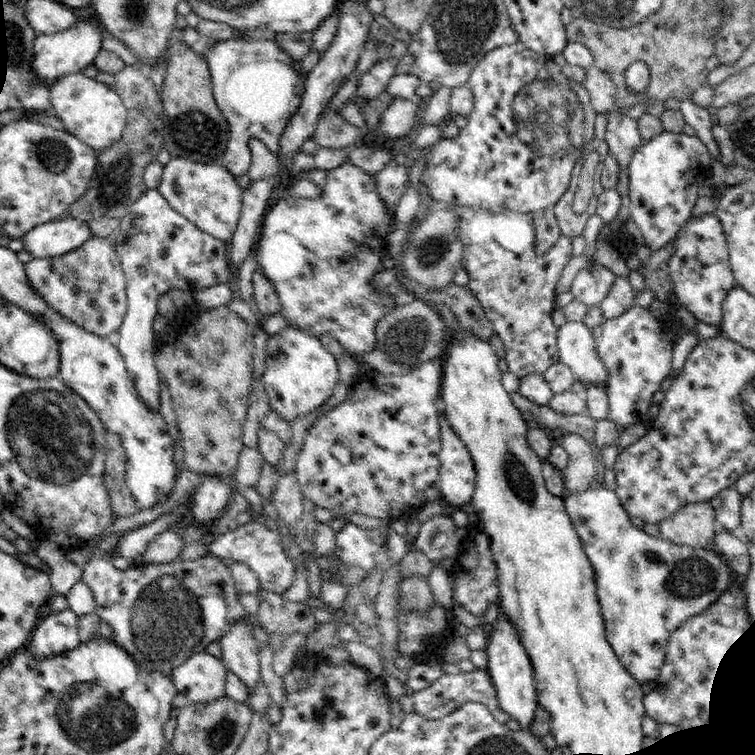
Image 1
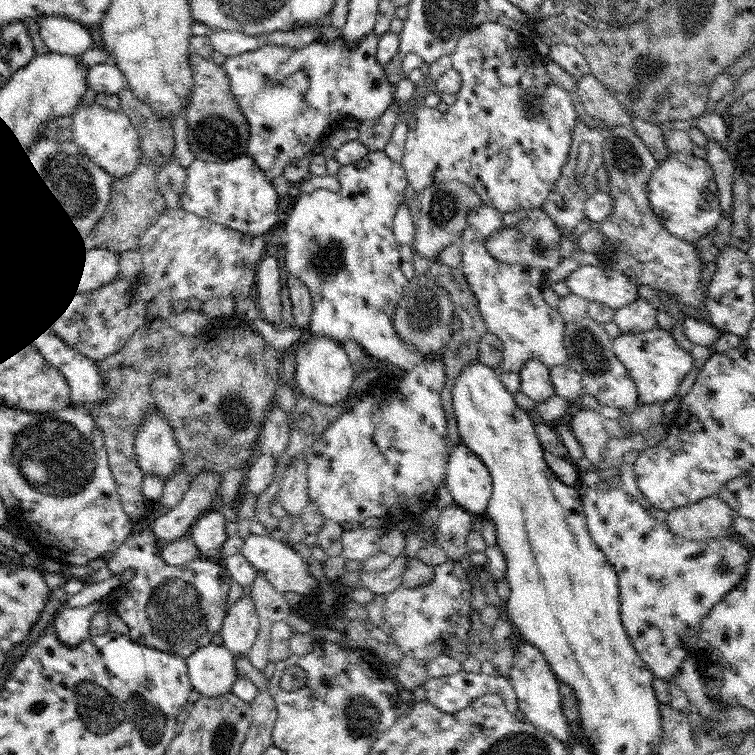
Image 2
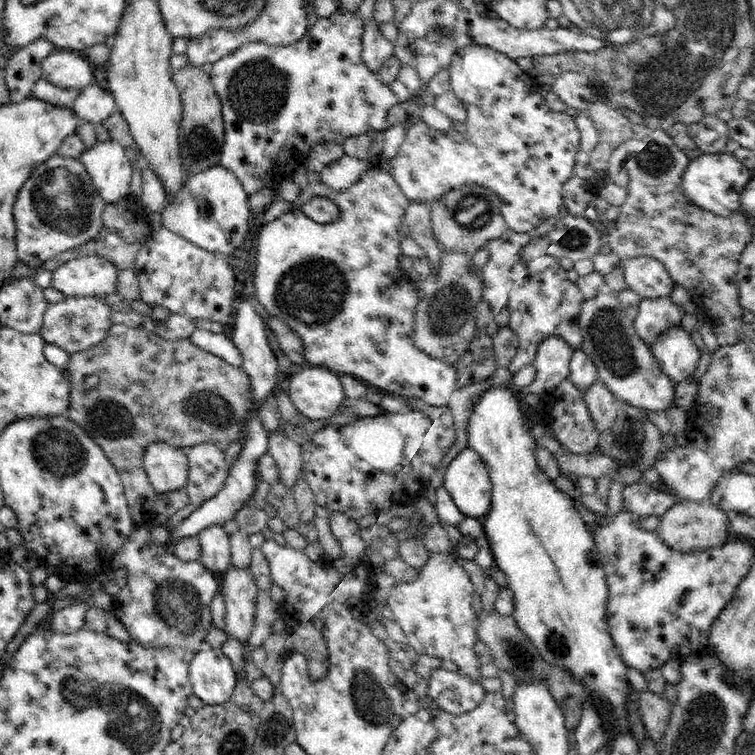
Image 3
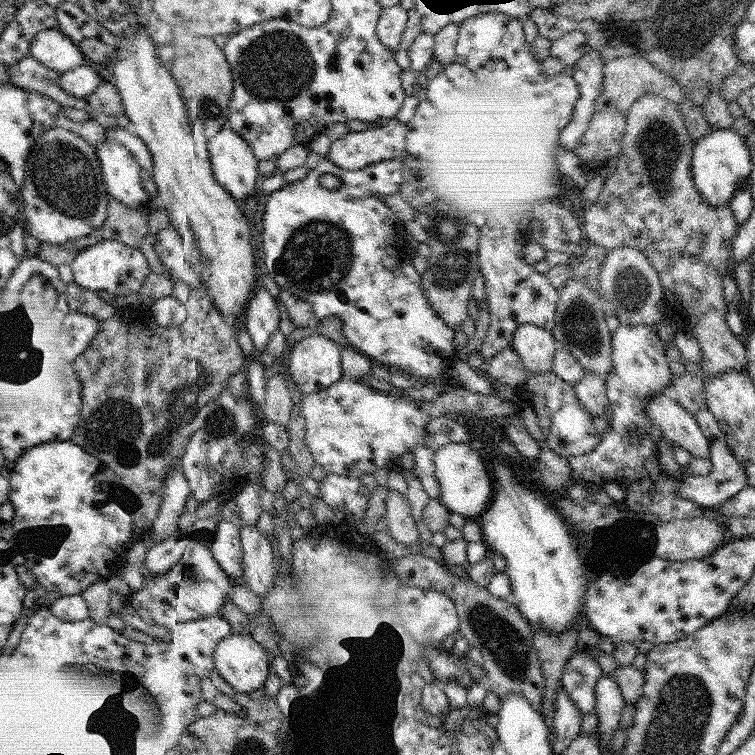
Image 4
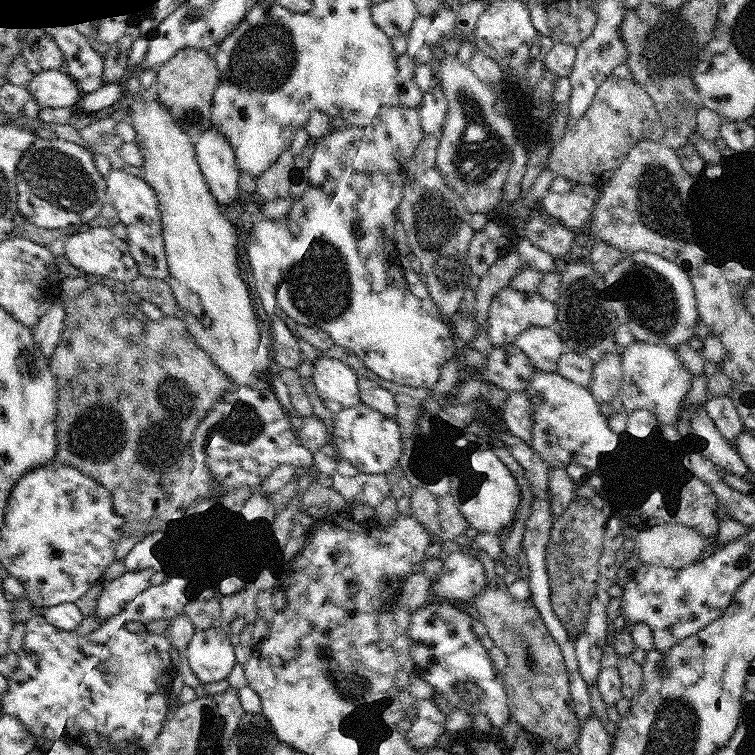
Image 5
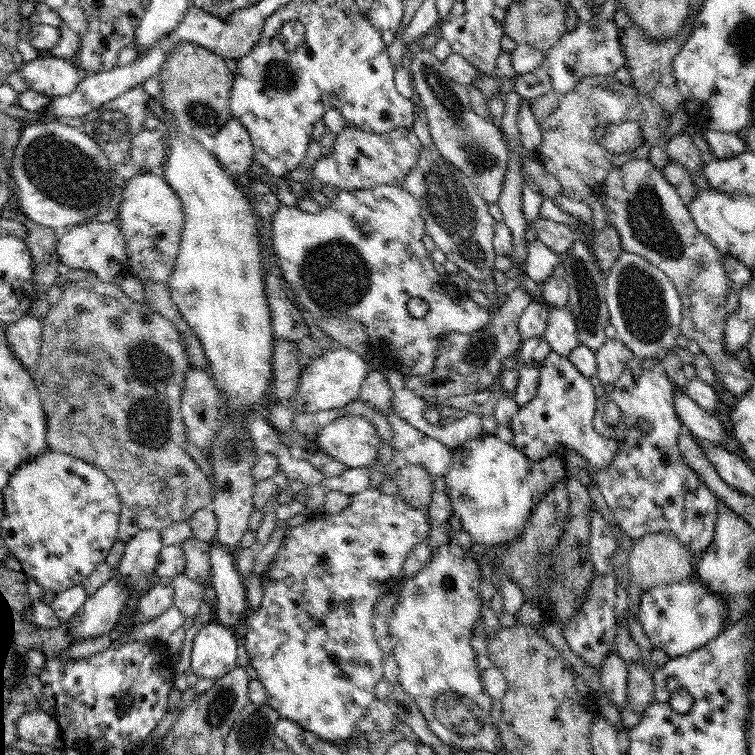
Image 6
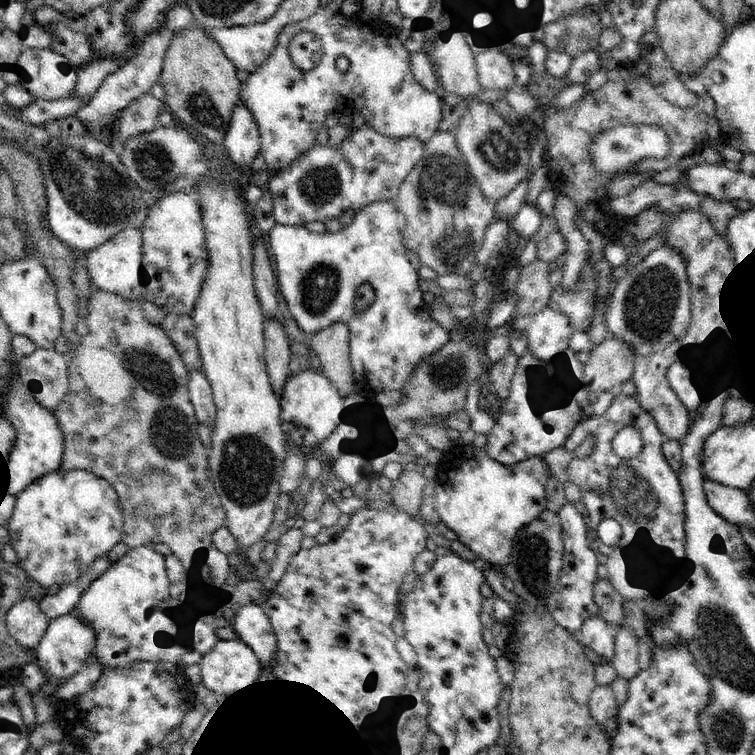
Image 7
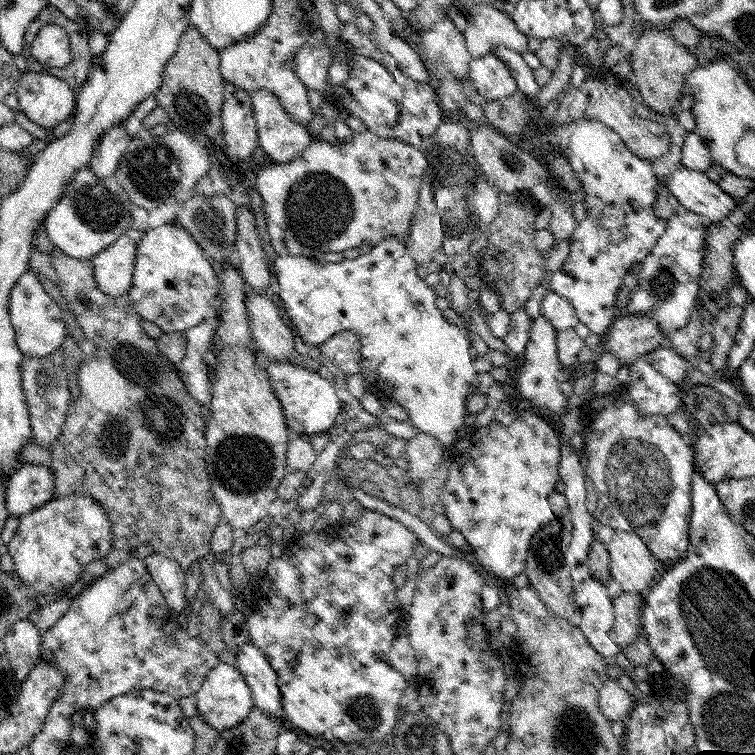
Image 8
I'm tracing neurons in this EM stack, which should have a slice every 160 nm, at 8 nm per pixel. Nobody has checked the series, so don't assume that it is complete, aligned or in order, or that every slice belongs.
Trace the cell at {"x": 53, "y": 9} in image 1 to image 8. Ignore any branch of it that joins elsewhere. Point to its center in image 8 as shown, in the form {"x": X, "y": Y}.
{"x": 47, "y": 101}

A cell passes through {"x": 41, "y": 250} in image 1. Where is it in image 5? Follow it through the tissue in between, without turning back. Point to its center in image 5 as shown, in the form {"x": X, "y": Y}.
{"x": 97, "y": 251}

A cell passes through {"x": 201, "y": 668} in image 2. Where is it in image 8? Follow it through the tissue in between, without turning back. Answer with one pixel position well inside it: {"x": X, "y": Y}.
{"x": 224, "y": 701}

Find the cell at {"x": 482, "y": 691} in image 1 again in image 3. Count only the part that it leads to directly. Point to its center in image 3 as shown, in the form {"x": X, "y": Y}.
{"x": 450, "y": 691}

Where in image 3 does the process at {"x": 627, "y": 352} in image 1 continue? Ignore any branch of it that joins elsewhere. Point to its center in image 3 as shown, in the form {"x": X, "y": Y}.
{"x": 675, "y": 351}

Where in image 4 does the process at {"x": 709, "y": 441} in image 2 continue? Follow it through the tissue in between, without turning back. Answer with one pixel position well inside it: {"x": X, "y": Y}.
{"x": 752, "y": 430}

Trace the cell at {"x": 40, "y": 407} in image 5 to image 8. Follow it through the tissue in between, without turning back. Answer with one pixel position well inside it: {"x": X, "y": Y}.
{"x": 31, "y": 487}

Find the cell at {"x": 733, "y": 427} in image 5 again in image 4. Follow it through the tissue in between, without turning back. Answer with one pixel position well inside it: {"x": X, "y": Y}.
{"x": 728, "y": 479}

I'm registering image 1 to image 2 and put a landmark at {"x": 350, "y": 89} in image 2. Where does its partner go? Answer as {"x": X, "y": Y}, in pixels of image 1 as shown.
{"x": 345, "y": 94}

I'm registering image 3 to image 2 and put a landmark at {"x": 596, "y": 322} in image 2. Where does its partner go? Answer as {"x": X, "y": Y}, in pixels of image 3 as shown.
{"x": 615, "y": 303}

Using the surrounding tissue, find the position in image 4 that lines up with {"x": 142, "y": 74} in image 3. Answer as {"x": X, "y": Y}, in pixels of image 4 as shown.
{"x": 139, "y": 55}

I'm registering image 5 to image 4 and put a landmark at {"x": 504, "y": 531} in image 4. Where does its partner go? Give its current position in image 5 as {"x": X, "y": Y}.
{"x": 522, "y": 539}

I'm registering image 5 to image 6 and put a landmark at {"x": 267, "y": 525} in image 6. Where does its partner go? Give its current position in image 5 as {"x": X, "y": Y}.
{"x": 293, "y": 521}

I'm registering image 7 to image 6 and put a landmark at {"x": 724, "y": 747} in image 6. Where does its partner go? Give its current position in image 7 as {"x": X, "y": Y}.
{"x": 712, "y": 728}

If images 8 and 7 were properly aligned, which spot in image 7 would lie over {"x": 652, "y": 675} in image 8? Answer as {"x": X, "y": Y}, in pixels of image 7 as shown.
{"x": 648, "y": 683}

